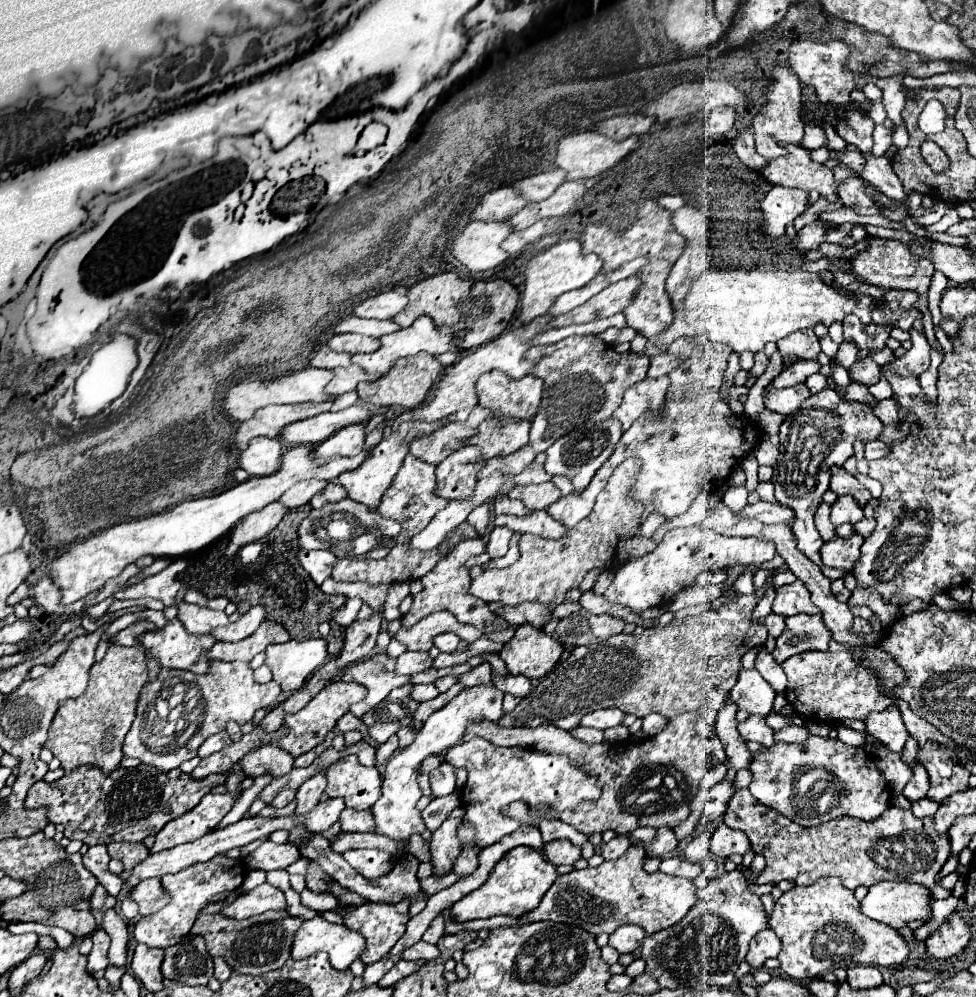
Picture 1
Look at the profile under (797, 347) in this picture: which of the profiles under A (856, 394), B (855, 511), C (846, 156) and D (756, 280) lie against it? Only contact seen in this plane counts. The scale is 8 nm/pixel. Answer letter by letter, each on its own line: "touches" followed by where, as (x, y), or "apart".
A: apart
B: apart
C: apart
D: touches (795, 331)

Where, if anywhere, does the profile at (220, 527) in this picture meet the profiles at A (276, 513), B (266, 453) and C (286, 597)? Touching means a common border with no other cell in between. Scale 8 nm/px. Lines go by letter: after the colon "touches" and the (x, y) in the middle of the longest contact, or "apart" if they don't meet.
A: touches (250, 513)
B: touches (274, 471)
C: touches (207, 546)

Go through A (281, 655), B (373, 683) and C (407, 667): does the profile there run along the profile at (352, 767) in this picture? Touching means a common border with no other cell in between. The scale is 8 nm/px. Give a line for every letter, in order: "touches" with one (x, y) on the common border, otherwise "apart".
A: apart
B: apart
C: apart

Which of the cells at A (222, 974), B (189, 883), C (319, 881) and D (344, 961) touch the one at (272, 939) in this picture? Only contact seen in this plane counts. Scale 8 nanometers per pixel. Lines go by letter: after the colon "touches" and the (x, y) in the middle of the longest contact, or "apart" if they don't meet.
A: touches (225, 961)
B: touches (191, 926)
C: apart
D: touches (293, 938)

